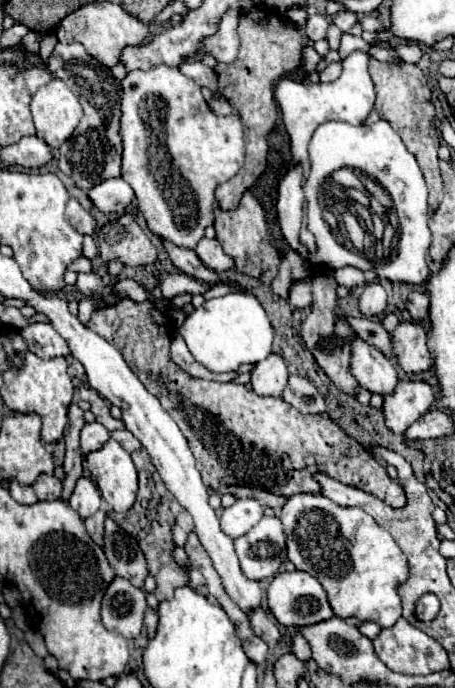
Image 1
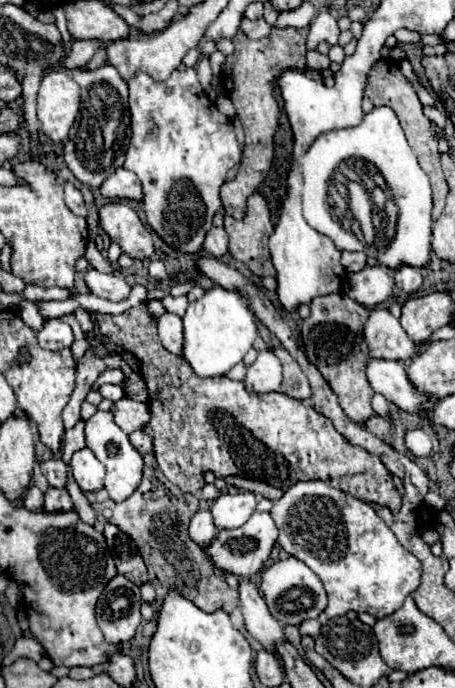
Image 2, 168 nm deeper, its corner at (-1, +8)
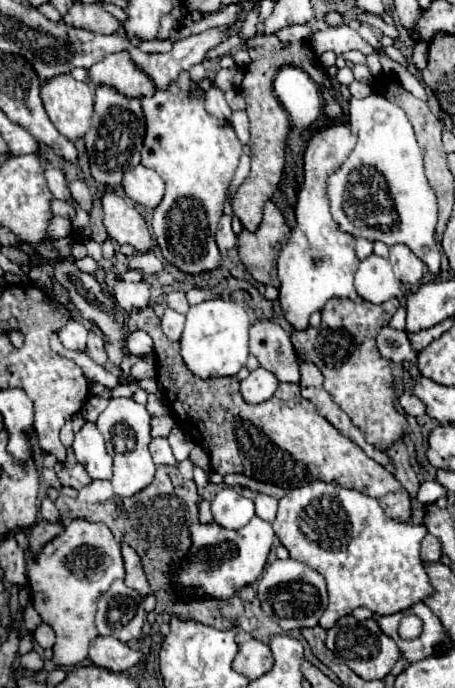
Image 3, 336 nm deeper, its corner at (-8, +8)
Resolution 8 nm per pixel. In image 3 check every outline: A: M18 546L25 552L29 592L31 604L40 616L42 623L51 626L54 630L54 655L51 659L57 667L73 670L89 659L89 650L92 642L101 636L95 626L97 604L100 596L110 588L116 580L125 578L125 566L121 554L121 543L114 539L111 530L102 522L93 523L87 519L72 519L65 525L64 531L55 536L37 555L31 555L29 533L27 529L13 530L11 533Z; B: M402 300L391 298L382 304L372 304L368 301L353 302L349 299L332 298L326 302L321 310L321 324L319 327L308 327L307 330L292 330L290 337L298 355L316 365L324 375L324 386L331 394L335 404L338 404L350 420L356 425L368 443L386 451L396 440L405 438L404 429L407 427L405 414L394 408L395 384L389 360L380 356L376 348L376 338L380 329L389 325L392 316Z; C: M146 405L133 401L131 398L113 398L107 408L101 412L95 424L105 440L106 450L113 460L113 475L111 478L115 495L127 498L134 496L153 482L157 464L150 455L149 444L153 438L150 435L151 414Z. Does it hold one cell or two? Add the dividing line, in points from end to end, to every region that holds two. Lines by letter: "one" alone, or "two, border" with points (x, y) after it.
A: one
B: one
C: one

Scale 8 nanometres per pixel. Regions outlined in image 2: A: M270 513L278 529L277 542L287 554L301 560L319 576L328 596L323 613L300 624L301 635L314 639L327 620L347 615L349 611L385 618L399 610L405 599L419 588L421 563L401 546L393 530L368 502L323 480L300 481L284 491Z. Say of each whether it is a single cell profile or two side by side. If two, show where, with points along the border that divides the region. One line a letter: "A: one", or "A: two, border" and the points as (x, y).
A: one

